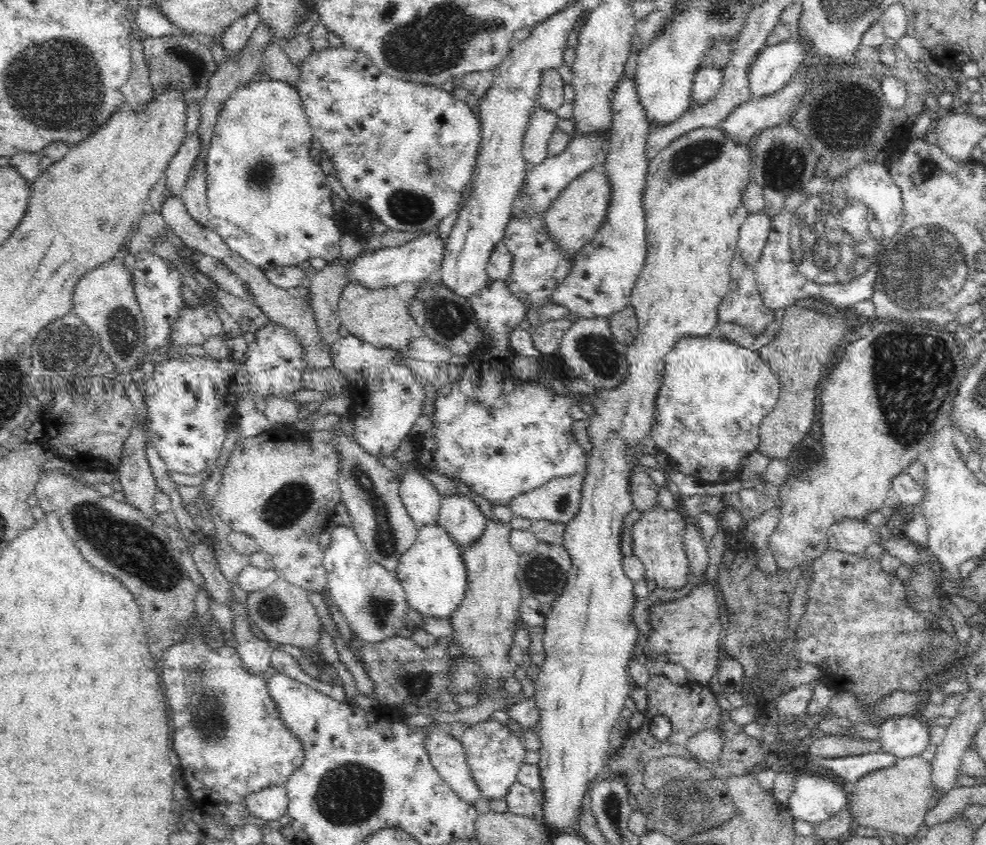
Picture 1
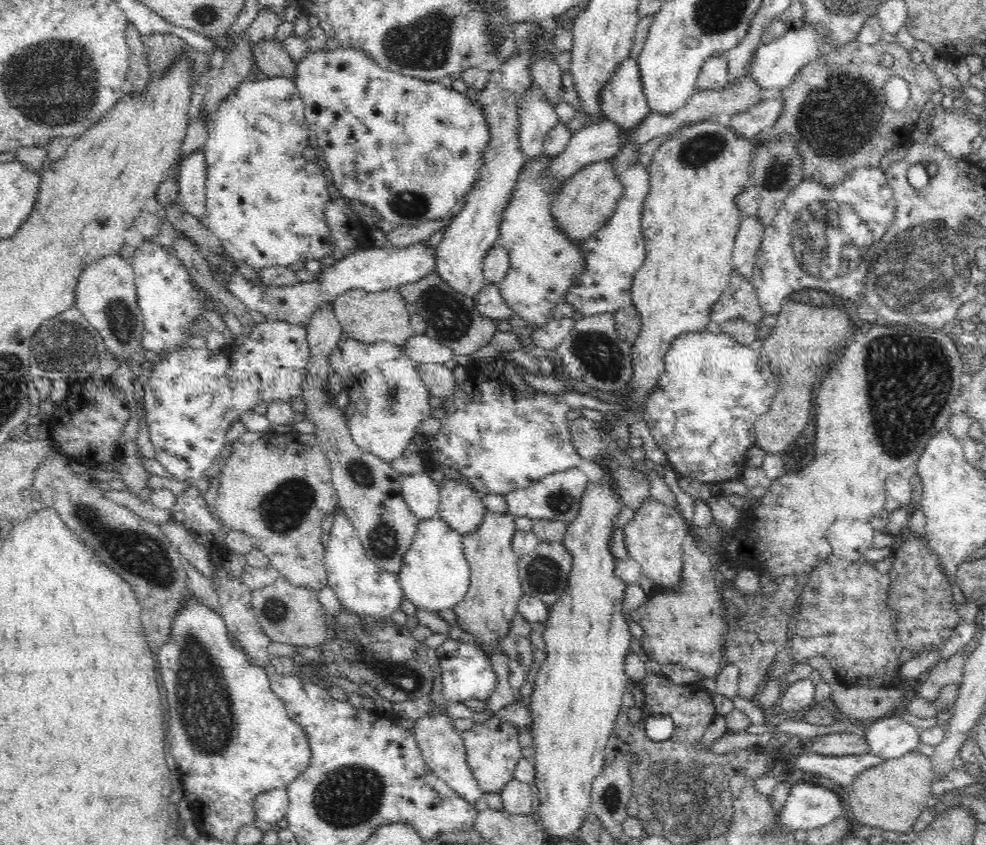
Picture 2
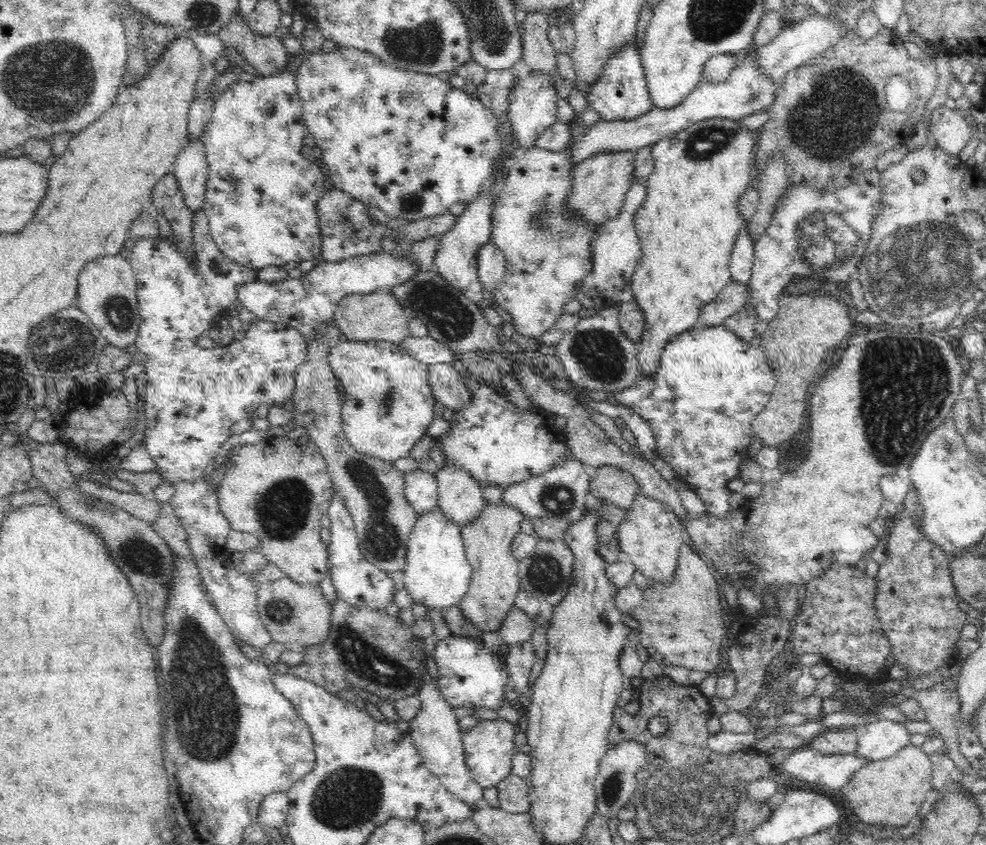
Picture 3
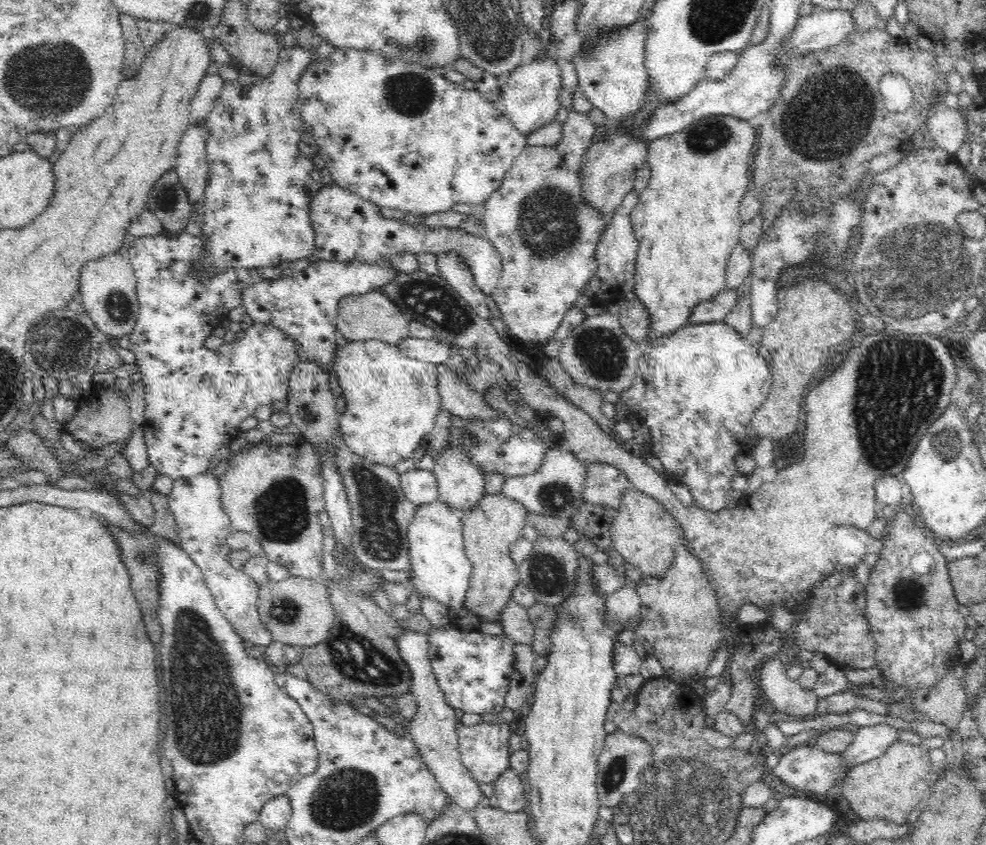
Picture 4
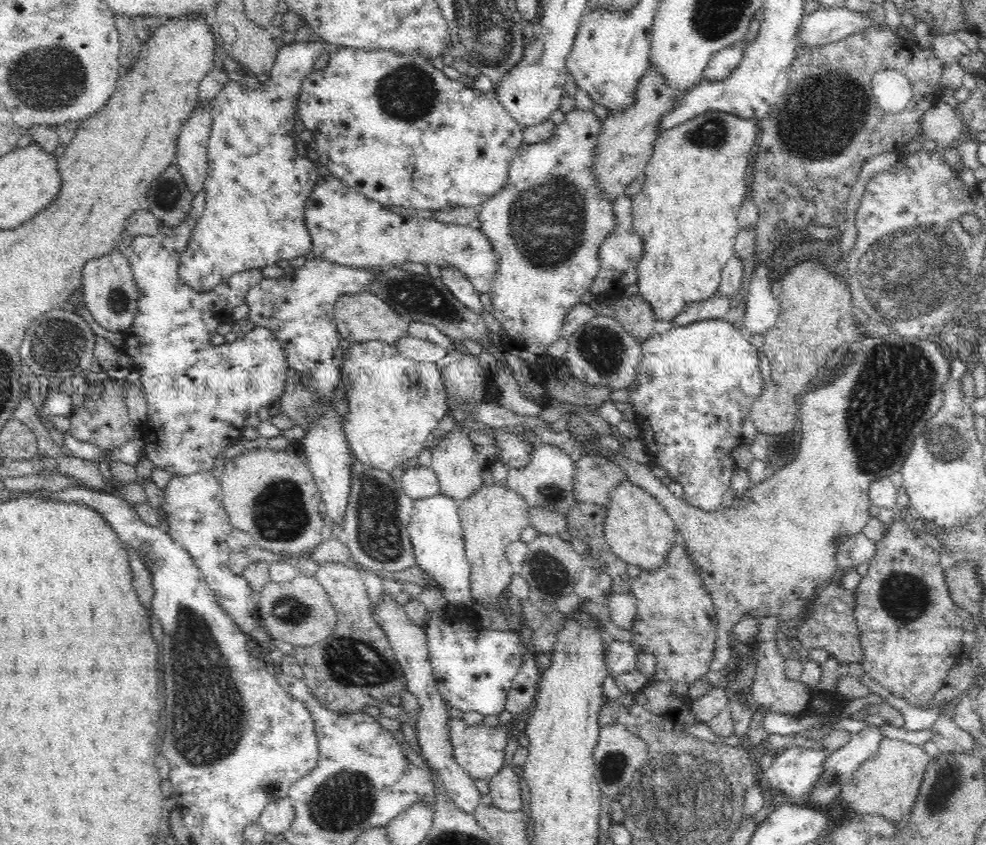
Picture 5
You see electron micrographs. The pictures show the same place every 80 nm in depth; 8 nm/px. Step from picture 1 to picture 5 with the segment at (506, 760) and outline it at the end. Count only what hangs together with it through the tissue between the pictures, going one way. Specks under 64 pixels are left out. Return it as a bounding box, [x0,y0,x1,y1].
[449,718,509,780]

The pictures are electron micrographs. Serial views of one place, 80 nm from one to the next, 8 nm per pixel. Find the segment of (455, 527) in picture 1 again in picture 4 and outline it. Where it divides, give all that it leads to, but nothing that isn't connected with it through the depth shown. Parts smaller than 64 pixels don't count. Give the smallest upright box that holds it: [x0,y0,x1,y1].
[433,439,484,514]

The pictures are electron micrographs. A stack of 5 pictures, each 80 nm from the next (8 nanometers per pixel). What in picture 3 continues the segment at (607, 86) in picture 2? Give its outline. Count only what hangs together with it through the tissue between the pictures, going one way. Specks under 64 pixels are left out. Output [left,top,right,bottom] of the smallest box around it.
[584,40,653,121]

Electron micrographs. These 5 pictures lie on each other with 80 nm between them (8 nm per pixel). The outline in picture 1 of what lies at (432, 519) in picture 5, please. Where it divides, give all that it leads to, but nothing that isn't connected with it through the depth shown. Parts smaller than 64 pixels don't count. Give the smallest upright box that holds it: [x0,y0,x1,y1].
[396,523,468,620]

